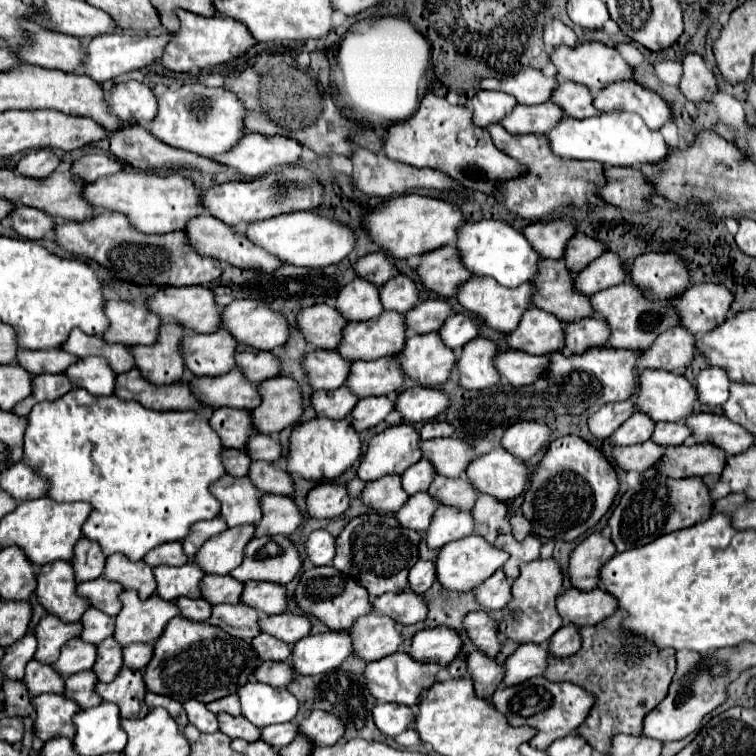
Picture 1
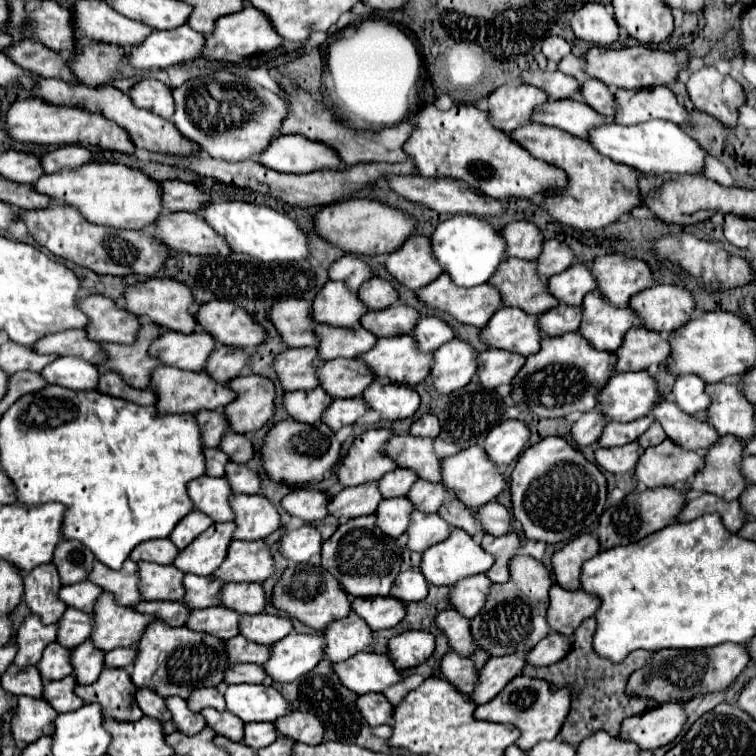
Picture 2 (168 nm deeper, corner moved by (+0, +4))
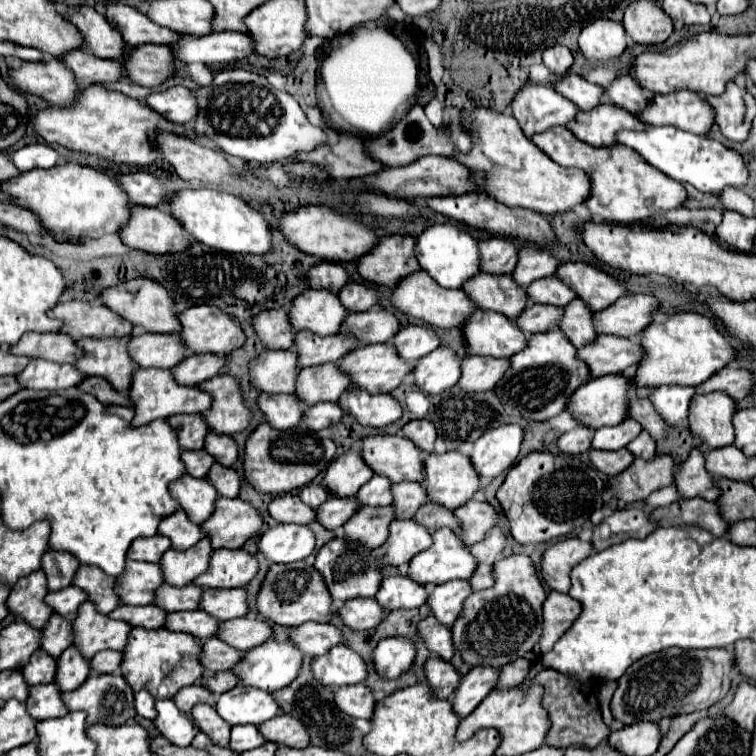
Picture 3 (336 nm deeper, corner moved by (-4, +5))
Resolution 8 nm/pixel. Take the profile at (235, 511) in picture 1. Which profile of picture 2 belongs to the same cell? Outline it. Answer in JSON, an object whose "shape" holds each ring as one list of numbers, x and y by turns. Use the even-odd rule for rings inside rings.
{"shape":[[199,476,189,486,189,496,197,510,211,516,215,522,231,522,235,520,235,512,229,504,233,490,227,478,213,478,213,476]]}

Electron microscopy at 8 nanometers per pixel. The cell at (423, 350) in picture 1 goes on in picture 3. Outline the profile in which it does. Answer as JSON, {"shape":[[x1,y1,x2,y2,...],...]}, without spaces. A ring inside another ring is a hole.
{"shape":[[389,343,357,347,339,361,339,371,349,375,351,385,365,389,367,393,391,393,401,385,403,377,411,373,411,363,401,361,395,355,395,347]]}

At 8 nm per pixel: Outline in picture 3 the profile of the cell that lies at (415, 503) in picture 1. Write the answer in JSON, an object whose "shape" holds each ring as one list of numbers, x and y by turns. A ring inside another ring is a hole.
{"shape":[[361,507,343,525,347,541,359,541,363,547,375,549,387,541,387,527,393,519,393,507]]}

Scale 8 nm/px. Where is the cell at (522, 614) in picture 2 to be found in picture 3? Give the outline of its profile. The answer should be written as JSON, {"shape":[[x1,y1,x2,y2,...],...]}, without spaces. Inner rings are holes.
{"shape":[[511,555,493,565,493,587,485,591,471,593,465,603,459,619,451,627,453,647,459,651,461,659,485,667,503,667,523,657,531,663,537,663,541,657,539,651,539,631,543,625,541,605,547,597,545,587,541,585,537,571,529,555]]}

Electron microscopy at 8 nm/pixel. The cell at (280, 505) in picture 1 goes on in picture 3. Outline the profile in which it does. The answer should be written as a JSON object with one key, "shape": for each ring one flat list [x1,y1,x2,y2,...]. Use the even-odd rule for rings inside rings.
{"shape":[[219,497,213,515,201,523,205,537,211,539,213,549,239,549,247,539,259,533,263,525,261,513,251,503,239,497]]}

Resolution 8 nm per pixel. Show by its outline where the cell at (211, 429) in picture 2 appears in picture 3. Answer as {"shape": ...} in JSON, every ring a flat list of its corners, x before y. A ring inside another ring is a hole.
{"shape":[[173,415,167,423,175,429,181,449,203,449,205,435,209,433,203,415]]}

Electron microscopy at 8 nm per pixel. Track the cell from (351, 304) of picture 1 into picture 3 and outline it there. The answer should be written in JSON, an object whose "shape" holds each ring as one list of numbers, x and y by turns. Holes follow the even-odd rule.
{"shape":[[315,289,299,293,291,301,291,309,287,313,289,325,295,331,307,329,321,337,337,335,345,315,347,309,339,303,339,297,335,293,315,291]]}

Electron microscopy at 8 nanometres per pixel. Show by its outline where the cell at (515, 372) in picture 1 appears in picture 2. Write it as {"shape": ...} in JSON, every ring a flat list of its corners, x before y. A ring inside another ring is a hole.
{"shape":[[489,348,479,354,479,380,485,388,511,384,511,380,519,374,523,366,525,356,499,348]]}

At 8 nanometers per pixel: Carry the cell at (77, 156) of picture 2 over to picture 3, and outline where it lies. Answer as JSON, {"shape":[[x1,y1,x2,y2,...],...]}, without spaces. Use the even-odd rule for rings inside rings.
{"shape":[[35,143,35,145,25,145,25,147,17,149,15,153,11,151,9,159,13,161,13,165,19,171,29,171,29,169,35,169,35,167,47,169,47,167,53,167,59,161,59,153,55,149,51,149,49,145]]}

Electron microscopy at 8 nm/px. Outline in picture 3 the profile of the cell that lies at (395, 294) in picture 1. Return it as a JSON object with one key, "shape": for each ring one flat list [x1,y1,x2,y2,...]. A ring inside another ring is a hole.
{"shape":[[345,283,343,289,337,293,339,301,347,311,367,311,377,305,377,291,361,285,361,283]]}

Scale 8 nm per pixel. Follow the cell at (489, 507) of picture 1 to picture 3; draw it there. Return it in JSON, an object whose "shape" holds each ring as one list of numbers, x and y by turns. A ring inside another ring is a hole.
{"shape":[[425,503,423,507,419,507,417,513,413,515,413,519,417,523,421,523,423,527,427,527,429,531,435,531,439,527,451,527,453,531,459,529,459,521,455,519,455,515,451,511,447,511,445,507,439,507,433,503]]}

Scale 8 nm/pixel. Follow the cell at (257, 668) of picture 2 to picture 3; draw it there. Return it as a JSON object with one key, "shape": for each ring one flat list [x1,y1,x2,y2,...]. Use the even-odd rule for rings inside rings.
{"shape":[[223,671,223,673,215,673,215,675,209,675,209,677,203,677,201,679,201,685,207,687,213,695,221,695,229,689,233,689,237,685,239,679,235,679,235,675,231,675,231,671]]}

